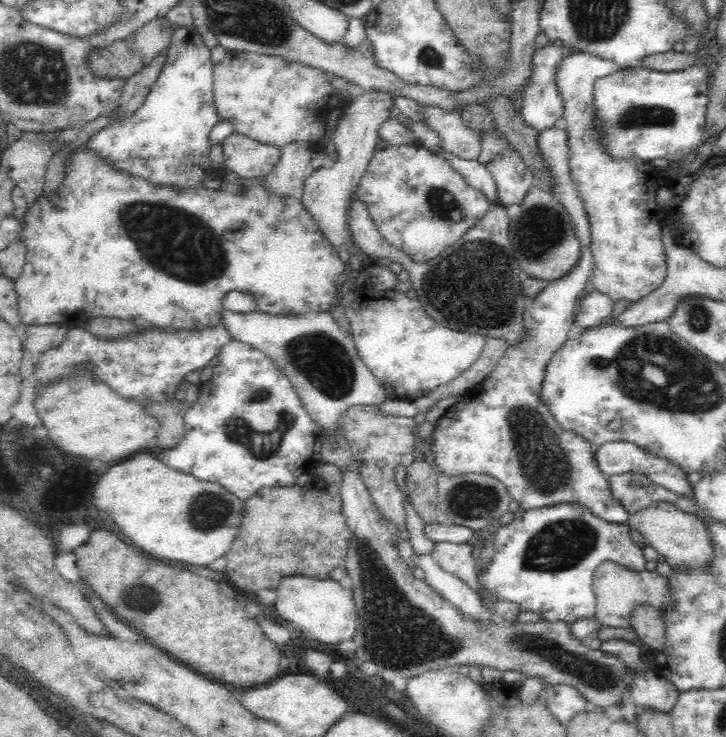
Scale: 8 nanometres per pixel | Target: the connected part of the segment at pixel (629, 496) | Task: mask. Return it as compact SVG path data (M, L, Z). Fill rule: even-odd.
M624 472L624 474L612 474L608 478L610 490L618 502L626 508L628 514L640 512L646 506L658 504L658 502L672 502L678 510L686 514L696 514L698 512L698 502L678 496L664 486L654 484L648 476L636 474L636 472Z

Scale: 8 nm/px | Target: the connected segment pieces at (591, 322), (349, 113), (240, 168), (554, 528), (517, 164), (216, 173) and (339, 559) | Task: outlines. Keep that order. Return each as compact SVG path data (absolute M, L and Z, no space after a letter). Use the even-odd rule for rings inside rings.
M590 290L582 300L580 300L580 312L576 314L576 326L584 326L586 330L596 328L604 322L610 320L612 314L612 306L616 302L612 302L606 294L602 294L600 290Z
M364 92L358 100L354 100L342 114L338 128L334 132L334 146L338 152L336 162L328 162L326 166L318 170L308 172L308 180L304 184L302 194L302 206L310 214L310 218L316 222L316 226L322 230L326 240L336 246L336 250L352 248L354 254L362 254L366 260L368 256L354 244L350 230L348 230L348 214L350 214L350 200L356 194L356 186L362 180L364 172L368 170L370 160L374 158L380 142L380 126L390 118L390 110L394 110L394 94L382 94L382 92Z
M236 132L226 138L222 146L226 172L236 172L240 178L268 176L282 156L278 146L268 146Z
M558 504L538 510L522 510L510 524L494 526L492 544L496 554L488 564L484 574L478 574L478 584L488 594L494 594L500 600L520 604L520 610L534 610L542 614L542 622L566 622L568 626L582 618L596 618L596 592L594 592L594 572L604 562L624 566L632 572L646 570L644 546L636 546L630 538L628 524L606 522L592 514L586 506L580 504Z
M514 148L494 156L486 164L486 168L490 170L490 174L496 180L498 202L504 208L514 206L514 204L518 206L524 202L526 194L530 192L532 174L530 174L530 168L524 162L524 158Z
M194 28L190 30L192 34L186 36L182 44L168 48L162 66L164 70L152 84L142 106L130 118L110 122L86 142L86 150L100 154L100 158L106 158L114 168L120 168L134 178L180 190L202 186L204 178L222 180L224 176L224 172L214 168L210 162L210 128L222 122L214 104L216 64L212 62L210 48Z
M336 484L324 488L262 488L244 504L242 526L226 554L226 576L244 592L276 590L286 576L332 580L330 572L344 568L352 532L346 528L344 502Z

